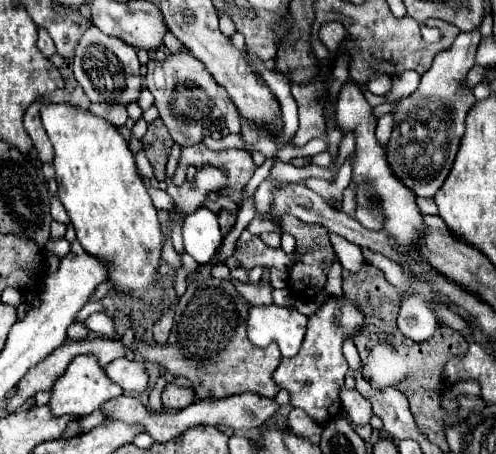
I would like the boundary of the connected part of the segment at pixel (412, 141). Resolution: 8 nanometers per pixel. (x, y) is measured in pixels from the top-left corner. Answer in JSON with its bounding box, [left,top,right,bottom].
[387,28,479,196]

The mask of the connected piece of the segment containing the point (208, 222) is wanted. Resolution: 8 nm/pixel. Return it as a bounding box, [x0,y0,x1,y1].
[183,206,221,264]

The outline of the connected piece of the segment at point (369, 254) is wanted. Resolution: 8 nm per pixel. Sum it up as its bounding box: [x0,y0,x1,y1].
[361,248,411,292]

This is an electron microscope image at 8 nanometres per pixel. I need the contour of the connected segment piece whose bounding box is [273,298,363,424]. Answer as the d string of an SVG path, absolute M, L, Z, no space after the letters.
M329 298L315 314L309 316L307 334L297 356L283 358L273 374L275 384L289 392L291 406L305 410L319 424L329 422L333 414L337 414L337 410L341 408L339 390L345 384L345 374L349 370L341 344L345 336L353 336L361 324L363 316L361 312L357 312L357 308L353 308L353 304L345 302L343 298Z

